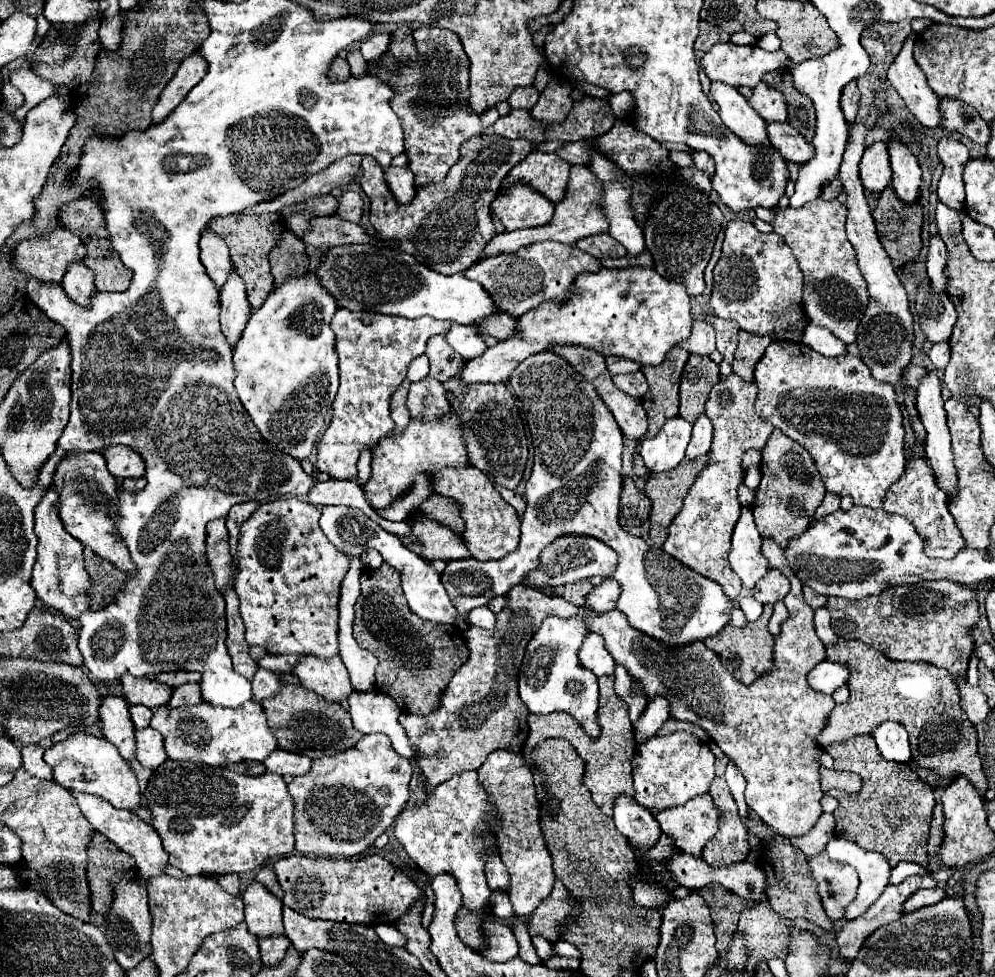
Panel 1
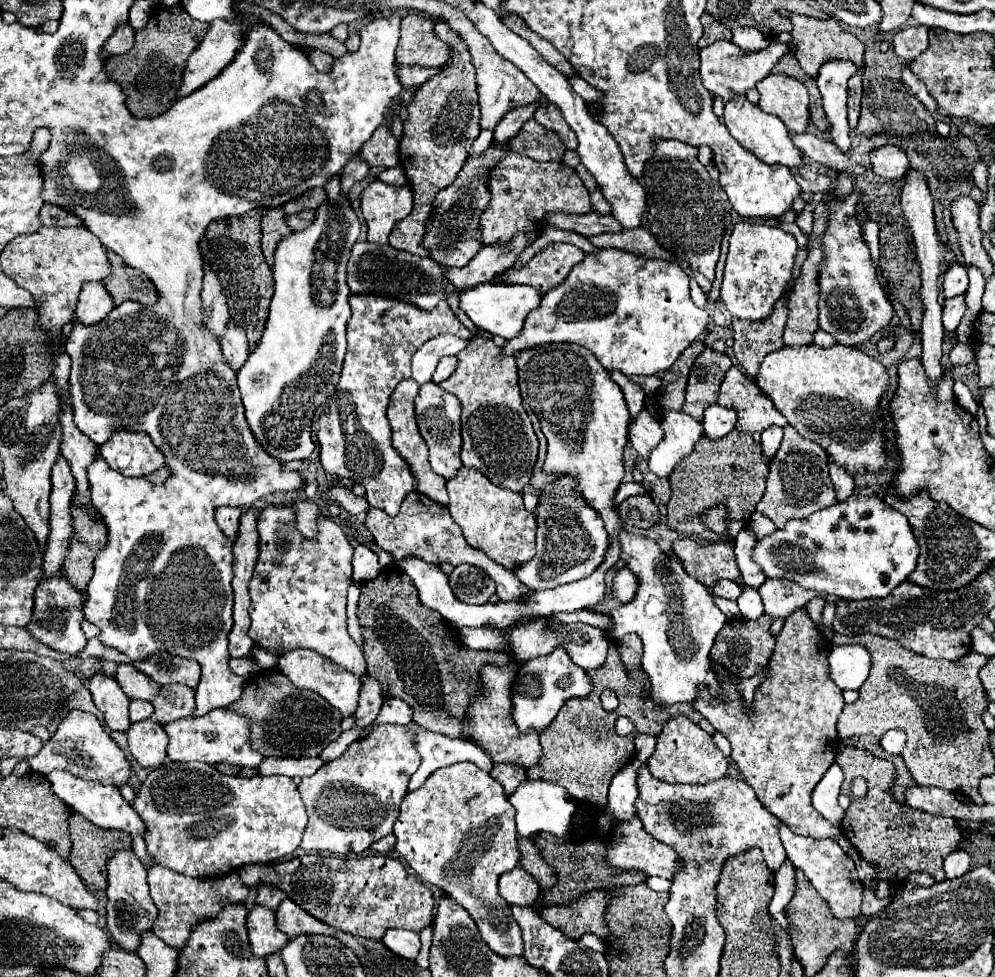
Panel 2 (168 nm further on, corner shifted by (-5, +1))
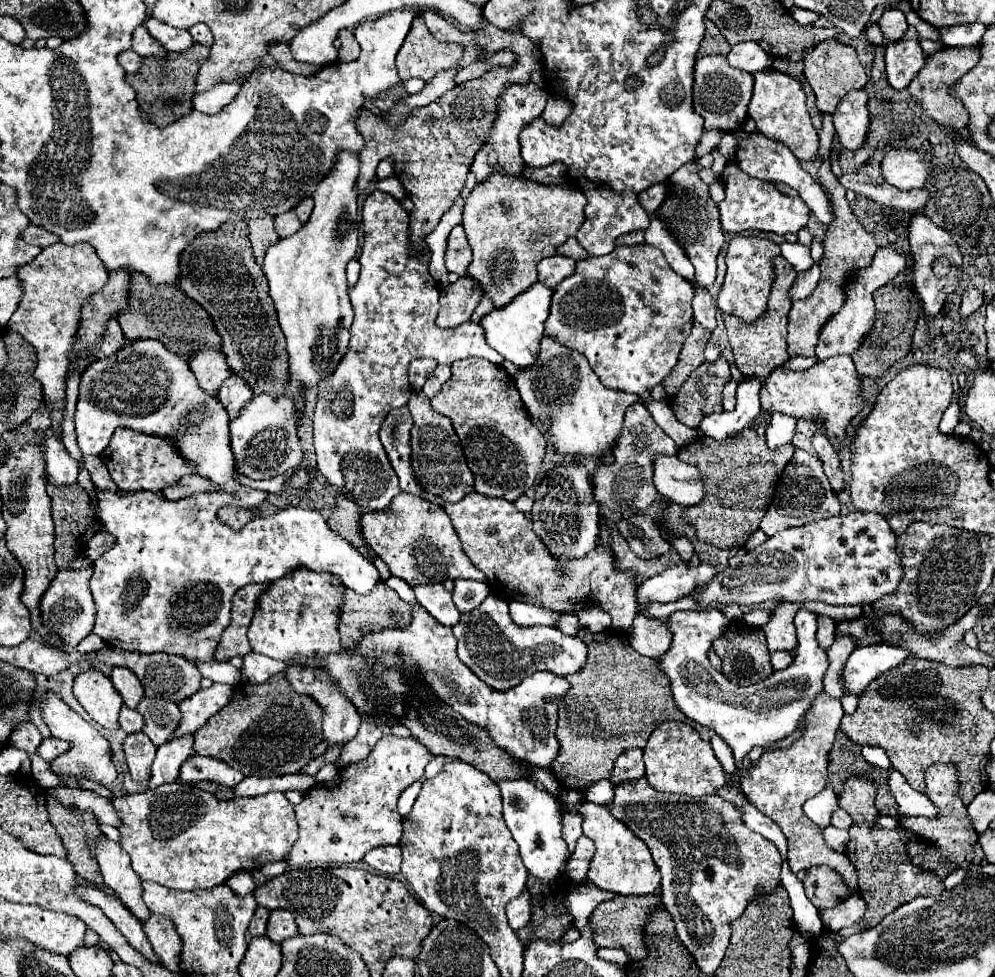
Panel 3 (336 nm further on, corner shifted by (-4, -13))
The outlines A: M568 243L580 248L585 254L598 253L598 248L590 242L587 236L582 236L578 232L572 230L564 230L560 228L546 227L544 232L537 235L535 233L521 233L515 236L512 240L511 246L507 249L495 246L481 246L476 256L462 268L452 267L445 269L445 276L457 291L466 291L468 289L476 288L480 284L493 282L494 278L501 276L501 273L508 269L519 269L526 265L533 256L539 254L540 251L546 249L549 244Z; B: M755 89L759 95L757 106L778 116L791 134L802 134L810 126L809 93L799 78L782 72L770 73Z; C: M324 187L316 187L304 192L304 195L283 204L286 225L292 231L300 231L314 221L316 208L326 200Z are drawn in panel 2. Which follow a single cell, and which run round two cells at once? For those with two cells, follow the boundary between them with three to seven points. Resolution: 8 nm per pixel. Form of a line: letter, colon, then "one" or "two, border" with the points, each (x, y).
A: two, border (537, 235), (517, 256), (510, 266), (511, 268)
B: one
C: two, border (314, 211), (308, 208), (285, 215)

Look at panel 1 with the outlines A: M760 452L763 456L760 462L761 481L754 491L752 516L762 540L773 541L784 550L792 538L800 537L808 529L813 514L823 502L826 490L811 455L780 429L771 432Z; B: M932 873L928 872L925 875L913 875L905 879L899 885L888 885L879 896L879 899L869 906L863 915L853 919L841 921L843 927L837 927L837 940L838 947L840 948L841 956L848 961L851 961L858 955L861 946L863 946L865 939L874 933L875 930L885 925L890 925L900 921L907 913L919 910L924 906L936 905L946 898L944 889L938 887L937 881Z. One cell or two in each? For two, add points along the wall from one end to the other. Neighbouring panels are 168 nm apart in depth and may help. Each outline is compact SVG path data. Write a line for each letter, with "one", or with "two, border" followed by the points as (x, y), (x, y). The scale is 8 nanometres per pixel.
A: one
B: two, border (937, 887), (917, 890), (902, 905), (906, 913)

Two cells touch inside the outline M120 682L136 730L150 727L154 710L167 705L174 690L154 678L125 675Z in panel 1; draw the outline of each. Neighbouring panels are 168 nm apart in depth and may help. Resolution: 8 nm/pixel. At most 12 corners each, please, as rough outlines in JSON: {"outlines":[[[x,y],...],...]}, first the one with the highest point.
{"outlines":[[[125,675],[120,680],[126,702],[157,710],[174,688],[154,678]],[[128,704],[136,730],[150,727],[154,710],[141,704]]]}

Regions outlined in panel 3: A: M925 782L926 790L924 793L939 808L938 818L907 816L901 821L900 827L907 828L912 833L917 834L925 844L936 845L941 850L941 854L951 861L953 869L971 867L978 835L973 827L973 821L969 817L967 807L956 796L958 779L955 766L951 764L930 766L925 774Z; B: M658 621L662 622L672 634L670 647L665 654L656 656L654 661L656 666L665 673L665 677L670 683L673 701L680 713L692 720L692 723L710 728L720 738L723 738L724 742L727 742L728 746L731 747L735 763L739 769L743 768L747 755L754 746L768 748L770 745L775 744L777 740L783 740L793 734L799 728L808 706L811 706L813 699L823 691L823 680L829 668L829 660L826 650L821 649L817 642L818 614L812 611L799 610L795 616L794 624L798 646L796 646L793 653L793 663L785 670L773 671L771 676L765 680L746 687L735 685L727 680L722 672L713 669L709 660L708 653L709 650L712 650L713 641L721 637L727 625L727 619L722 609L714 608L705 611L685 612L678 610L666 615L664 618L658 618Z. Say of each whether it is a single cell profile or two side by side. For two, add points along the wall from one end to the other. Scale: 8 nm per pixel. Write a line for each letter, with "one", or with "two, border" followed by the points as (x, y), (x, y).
A: one
B: one

